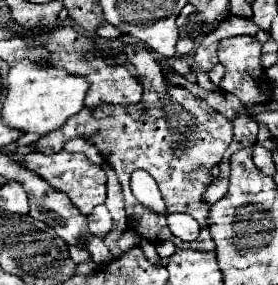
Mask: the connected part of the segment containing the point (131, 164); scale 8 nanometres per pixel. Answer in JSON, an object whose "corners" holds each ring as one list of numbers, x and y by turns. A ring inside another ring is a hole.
{"corners":[[123,42,123,52,131,54,129,62,137,70,143,70,141,82,143,82,145,92,143,92,141,102,147,108,143,120,139,120,139,122,133,120,125,112,123,106,107,106,107,110,95,112,87,118,81,116,81,112,79,112,79,114,73,114,63,124,63,128,53,130,51,134,45,134,39,142,35,142,35,146,43,154,55,154,71,138,79,136,79,138,89,140,117,172,117,178,123,186,129,230,133,230,139,236,153,240,153,242,171,240,177,248,191,248,191,250,203,250,203,252,215,250,215,242,209,236,209,228,207,228,209,204,201,202,201,194,203,194,205,186,211,182,211,168,221,162,223,152,227,150,227,146,233,140,233,124,223,114,215,112,205,100,195,98,189,90,167,84,167,80,161,72,161,66,153,60,153,56,147,50,143,50,143,52,139,52,139,50,143,50,143,46,139,42],[133,52,139,52,139,54,133,54],[169,102,181,102,175,106,181,106,183,110,187,110,187,114,179,114,179,118,175,118,175,122,171,122,171,126,167,126],[195,156,203,156,203,158,195,158],[137,168,147,170,155,178,155,182,161,190,161,196,165,200,165,206,167,206,167,212,163,216,145,208,131,194,129,176],[173,212,189,212,201,224,201,234,197,240,183,242,171,234,171,230,167,228,167,214,173,214]]}

